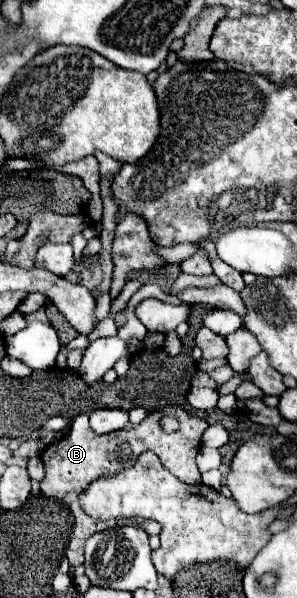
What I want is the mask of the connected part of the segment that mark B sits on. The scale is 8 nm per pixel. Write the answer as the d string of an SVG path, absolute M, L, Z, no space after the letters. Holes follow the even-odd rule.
M166 407L162 411L154 411L150 413L140 425L128 425L126 429L108 433L108 435L98 435L92 433L90 425L88 425L88 413L80 413L78 417L74 417L70 431L56 441L54 445L48 445L42 453L42 461L46 467L46 477L40 483L40 491L44 497L54 497L58 501L62 501L64 505L68 505L70 513L74 515L74 525L72 525L72 533L70 533L70 541L68 541L68 549L66 549L66 559L72 567L82 565L84 563L84 543L90 535L94 535L96 531L104 531L108 527L112 527L112 523L104 523L104 521L96 521L92 517L88 517L88 513L84 513L84 509L80 509L80 501L78 495L96 479L100 479L102 475L112 475L112 473L122 473L124 469L130 469L134 465L134 461L138 459L138 455L146 449L178 449L178 461L184 461L184 483L194 485L200 483L200 471L194 463L194 457L200 449L200 441L204 431L208 429L208 423L200 417L188 415L186 411L182 411L180 407ZM162 415L174 415L180 423L180 429L174 433L166 433L160 425Z

